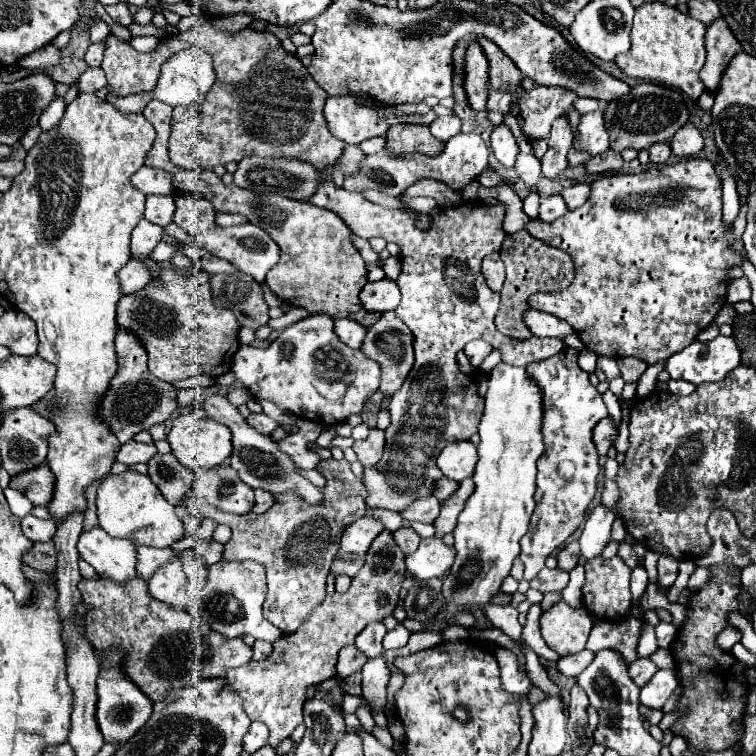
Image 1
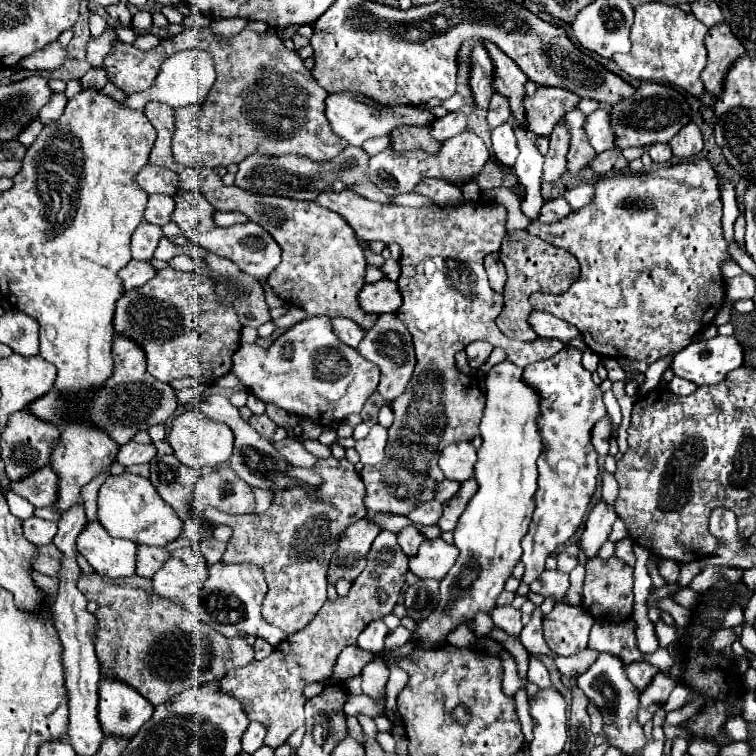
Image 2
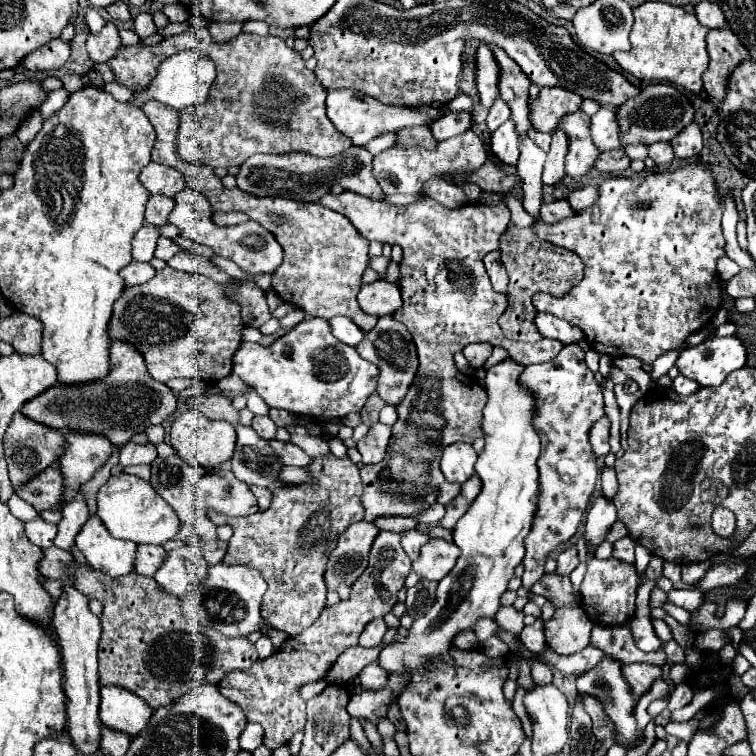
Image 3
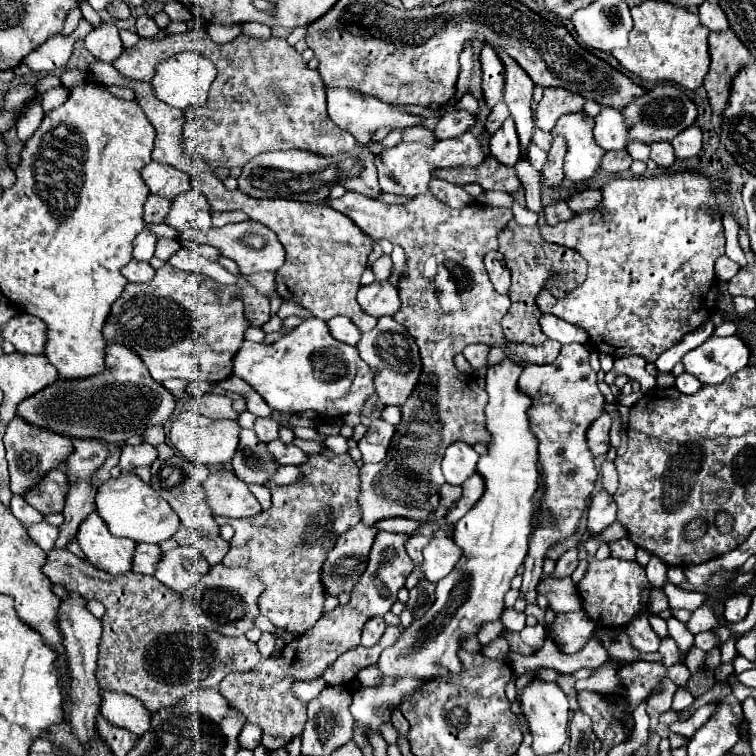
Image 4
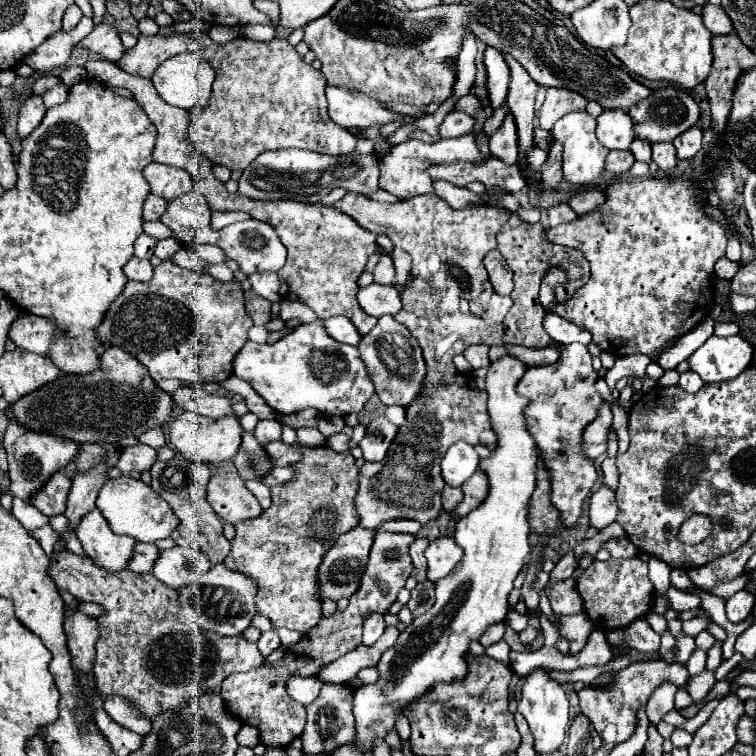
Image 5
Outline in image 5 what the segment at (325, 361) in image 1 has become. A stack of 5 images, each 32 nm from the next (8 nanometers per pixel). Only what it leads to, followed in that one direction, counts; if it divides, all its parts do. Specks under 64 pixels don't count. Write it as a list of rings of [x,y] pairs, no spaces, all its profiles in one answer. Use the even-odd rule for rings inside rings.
[[[322,320],[300,324],[274,344],[246,342],[236,354],[234,374],[246,380],[278,414],[316,408],[322,416],[346,416],[360,412],[374,394],[358,348],[332,340]]]

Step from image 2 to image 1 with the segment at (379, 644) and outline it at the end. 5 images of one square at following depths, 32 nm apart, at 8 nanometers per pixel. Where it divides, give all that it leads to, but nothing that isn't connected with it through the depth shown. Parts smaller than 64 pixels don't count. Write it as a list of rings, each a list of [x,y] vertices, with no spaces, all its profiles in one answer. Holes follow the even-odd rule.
[[[382,622],[376,624],[368,624],[368,628],[364,628],[358,636],[356,636],[356,648],[368,658],[378,658],[384,650],[382,650],[382,638],[386,634],[386,628]]]

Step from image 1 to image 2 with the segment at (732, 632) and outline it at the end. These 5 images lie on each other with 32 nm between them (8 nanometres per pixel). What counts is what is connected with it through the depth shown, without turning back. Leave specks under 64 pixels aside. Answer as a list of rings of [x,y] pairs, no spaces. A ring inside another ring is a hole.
[[[722,628],[716,632],[716,636],[712,636],[712,646],[716,650],[724,650],[724,648],[730,648],[736,640],[736,634],[732,628]]]

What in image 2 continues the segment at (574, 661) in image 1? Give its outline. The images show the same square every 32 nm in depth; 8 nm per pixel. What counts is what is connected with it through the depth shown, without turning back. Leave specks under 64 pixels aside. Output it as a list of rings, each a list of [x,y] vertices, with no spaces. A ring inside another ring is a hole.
[[[586,648],[582,652],[574,654],[574,656],[566,656],[566,658],[564,656],[558,656],[554,662],[556,662],[558,670],[564,676],[580,676],[580,672],[586,672],[590,668],[592,660],[596,660],[596,654],[598,654],[596,650]]]

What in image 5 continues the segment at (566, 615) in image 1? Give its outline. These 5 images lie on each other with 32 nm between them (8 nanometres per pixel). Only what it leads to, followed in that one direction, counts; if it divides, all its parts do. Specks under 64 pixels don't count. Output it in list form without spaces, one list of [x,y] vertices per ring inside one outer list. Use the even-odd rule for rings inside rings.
[[[586,612],[572,614],[572,616],[558,616],[558,632],[562,638],[570,642],[570,654],[576,654],[580,652],[580,648],[584,648],[592,630],[594,626],[588,620]]]

